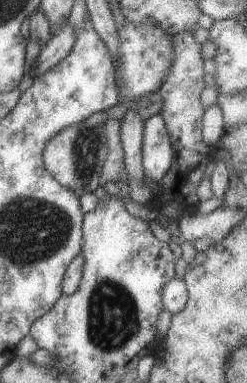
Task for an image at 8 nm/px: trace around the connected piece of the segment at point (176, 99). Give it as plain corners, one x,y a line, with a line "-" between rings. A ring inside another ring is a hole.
186,31
170,37
170,44
173,57
164,82
158,87
156,94
161,103
159,112
162,115
173,150
173,161
159,183
151,181
146,176
143,181
145,185
149,186
153,196
151,202
148,202
147,208
160,212
166,203
174,203
184,214
196,212
198,204
201,202
196,195
196,187
205,176
206,164
214,160
216,146
203,143
201,135
201,120
205,108
200,103
199,93
205,87
202,81
205,72
204,60
200,57
200,46
194,42
192,34

